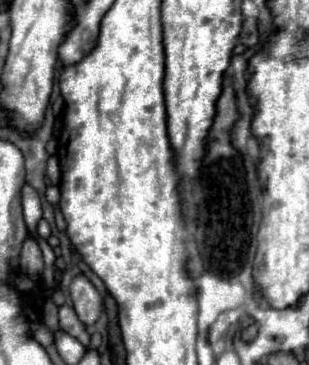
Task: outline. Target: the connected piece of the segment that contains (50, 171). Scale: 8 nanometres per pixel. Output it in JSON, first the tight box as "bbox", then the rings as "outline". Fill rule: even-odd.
{"bbox":[47,156,61,184],"outline":[[[51,156],[47,160],[47,176],[53,184],[59,184],[59,180],[61,180],[61,170],[59,170],[59,162],[57,162],[55,156]]]}

